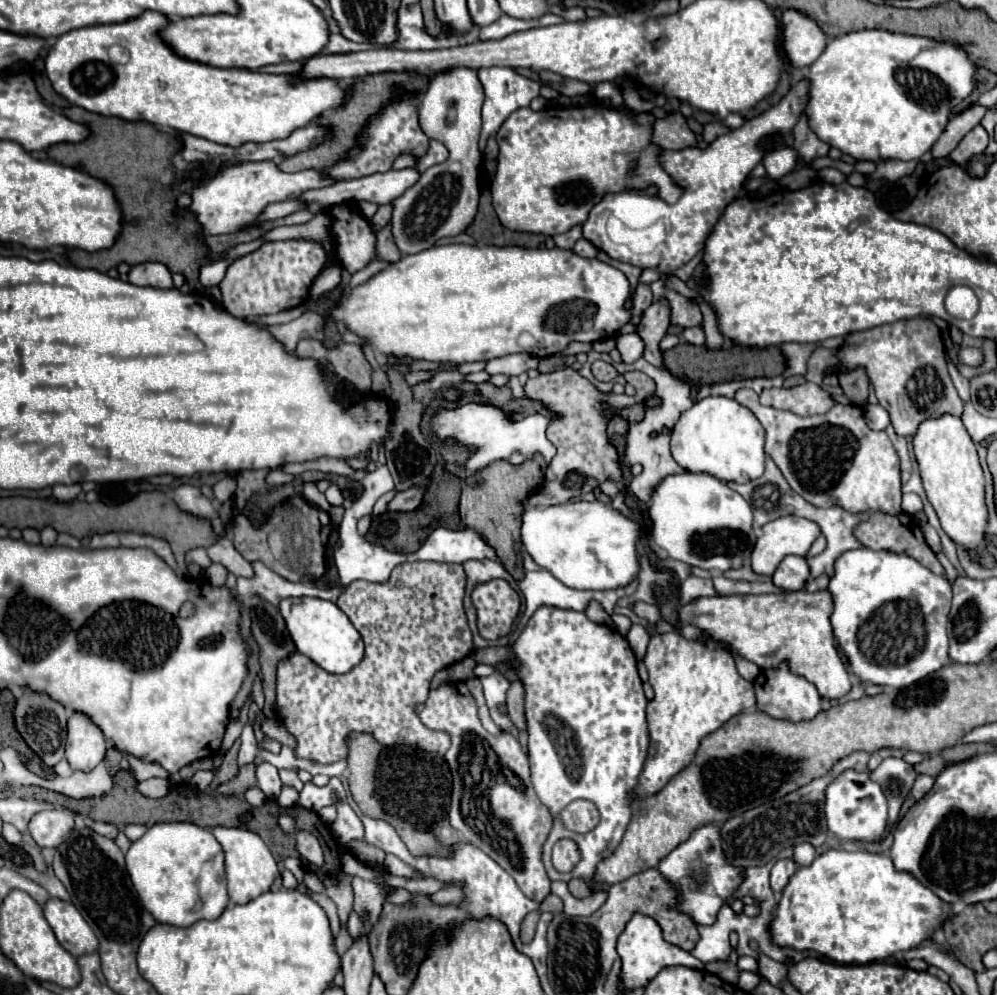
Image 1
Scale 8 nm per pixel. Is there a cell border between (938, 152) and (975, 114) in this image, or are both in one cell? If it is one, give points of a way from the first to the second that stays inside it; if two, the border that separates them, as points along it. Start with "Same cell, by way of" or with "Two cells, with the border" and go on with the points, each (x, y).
Same cell, by way of (956, 132)

